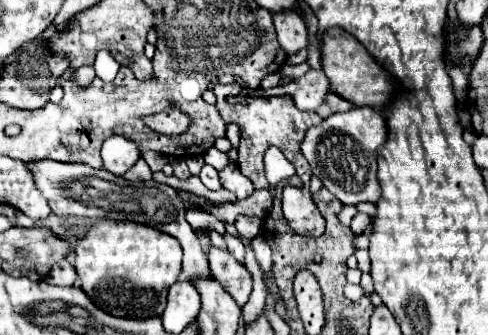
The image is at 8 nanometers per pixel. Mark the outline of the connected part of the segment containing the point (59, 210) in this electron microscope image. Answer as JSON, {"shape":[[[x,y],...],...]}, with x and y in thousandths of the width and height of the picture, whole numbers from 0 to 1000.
{"shape":[[[86,478],[86,484],[61,484],[57,501],[70,513],[74,555],[78,555],[78,567],[86,567],[86,579],[94,585],[94,597],[98,597],[98,609],[102,609],[102,621],[107,621],[111,639],[123,639],[123,645],[131,645],[131,639],[152,639],[152,645],[176,645],[176,651],[209,651],[209,633],[213,633],[213,651],[234,651],[234,645],[225,645],[225,633],[213,627],[213,621],[201,621],[201,615],[172,615],[168,603],[152,597],[152,591],[139,579],[139,567],[143,567],[139,549],[152,543],[152,537],[176,531],[176,525],[197,525],[197,531],[209,531],[209,537],[221,537],[221,543],[234,543],[234,549],[250,549],[250,543],[254,543],[250,531],[225,519],[225,513],[213,507],[213,501],[197,507],[197,501],[180,496],[180,490],[156,490],[156,484],[143,490],[143,484]]]}

